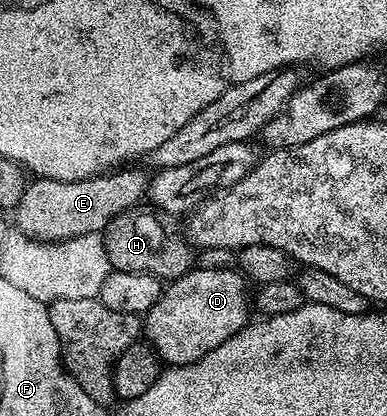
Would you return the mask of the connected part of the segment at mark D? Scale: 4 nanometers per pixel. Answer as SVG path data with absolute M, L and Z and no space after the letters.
M198 265L163 286L160 297L144 316L145 342L154 348L163 364L183 367L200 361L200 357L222 345L229 335L235 335L251 322L248 291L246 295L248 280L241 271L230 267Z

